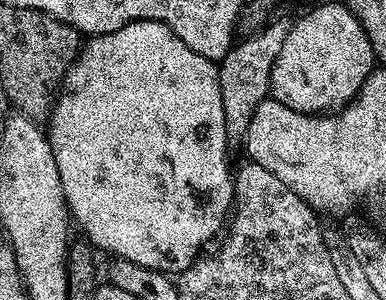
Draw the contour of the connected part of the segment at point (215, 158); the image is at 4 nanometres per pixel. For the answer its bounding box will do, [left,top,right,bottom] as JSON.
[46,20,236,274]

